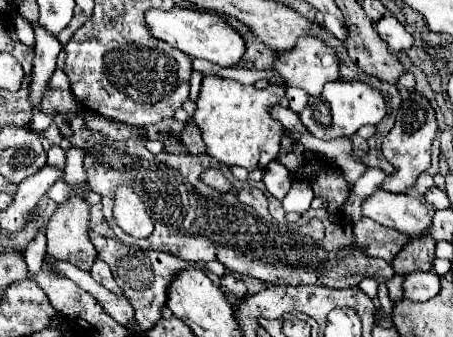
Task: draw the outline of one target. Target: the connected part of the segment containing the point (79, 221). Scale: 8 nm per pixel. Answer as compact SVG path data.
M87 185L83 187L73 187L75 195L59 205L59 209L53 213L53 217L47 223L47 257L53 261L67 261L75 267L79 267L81 271L89 271L93 261L97 259L97 251L89 239L89 205L79 197L79 193L83 193L87 189Z

